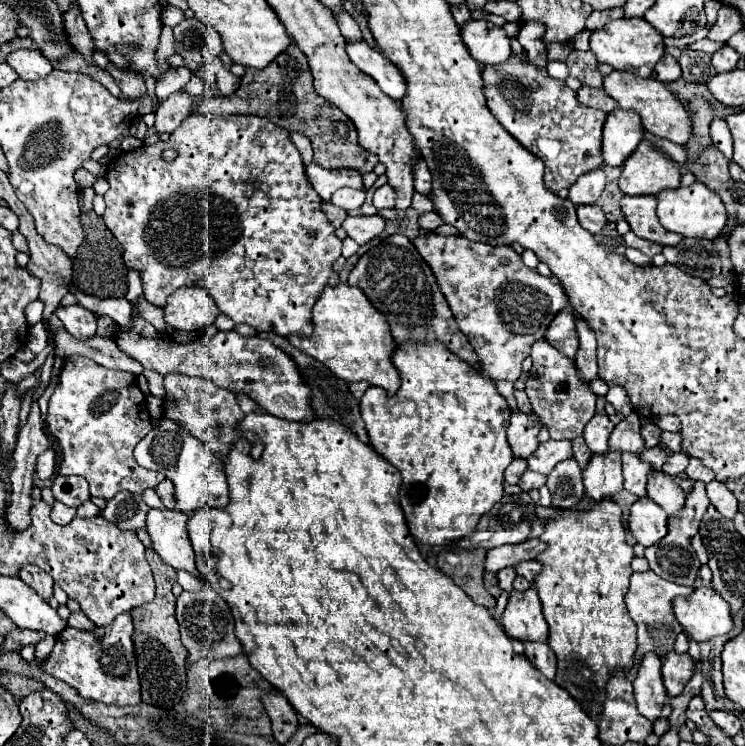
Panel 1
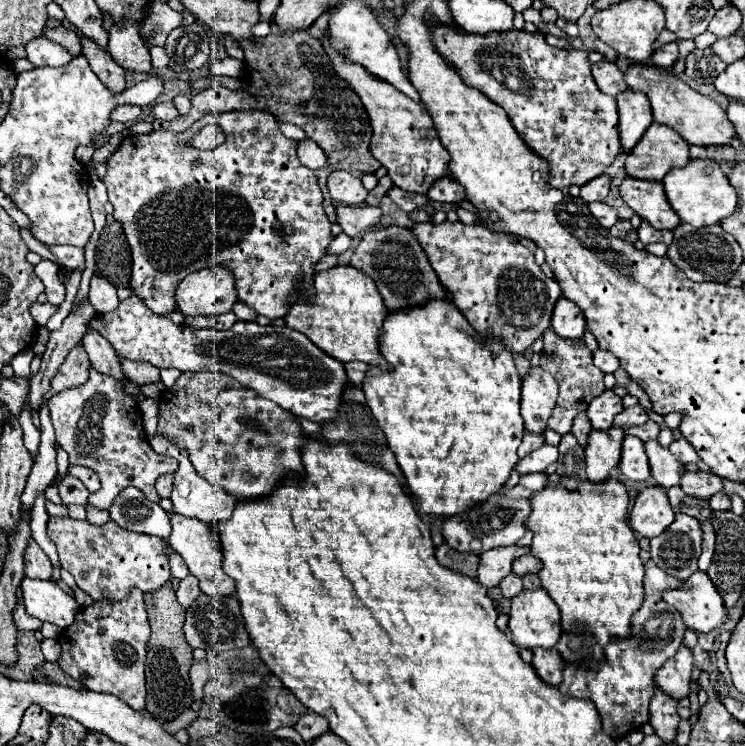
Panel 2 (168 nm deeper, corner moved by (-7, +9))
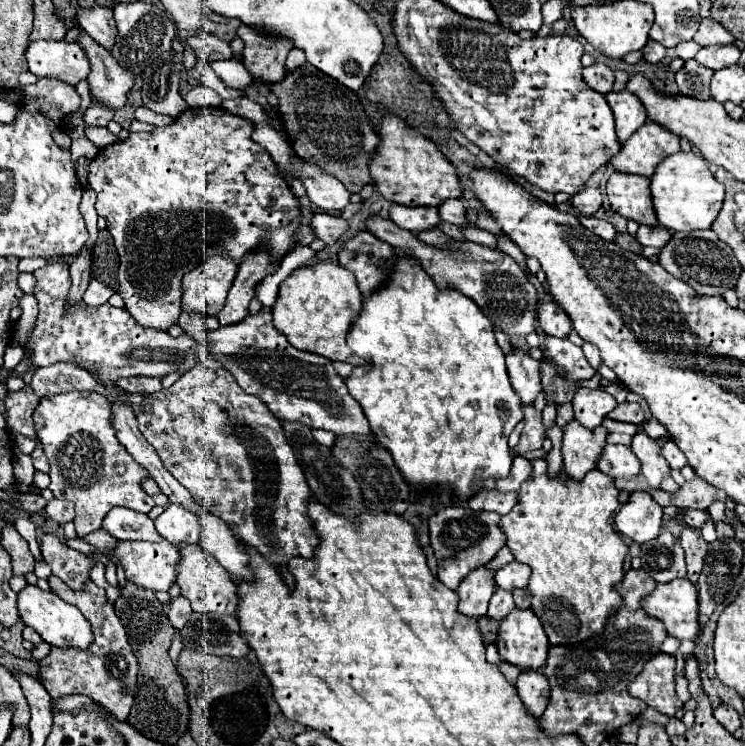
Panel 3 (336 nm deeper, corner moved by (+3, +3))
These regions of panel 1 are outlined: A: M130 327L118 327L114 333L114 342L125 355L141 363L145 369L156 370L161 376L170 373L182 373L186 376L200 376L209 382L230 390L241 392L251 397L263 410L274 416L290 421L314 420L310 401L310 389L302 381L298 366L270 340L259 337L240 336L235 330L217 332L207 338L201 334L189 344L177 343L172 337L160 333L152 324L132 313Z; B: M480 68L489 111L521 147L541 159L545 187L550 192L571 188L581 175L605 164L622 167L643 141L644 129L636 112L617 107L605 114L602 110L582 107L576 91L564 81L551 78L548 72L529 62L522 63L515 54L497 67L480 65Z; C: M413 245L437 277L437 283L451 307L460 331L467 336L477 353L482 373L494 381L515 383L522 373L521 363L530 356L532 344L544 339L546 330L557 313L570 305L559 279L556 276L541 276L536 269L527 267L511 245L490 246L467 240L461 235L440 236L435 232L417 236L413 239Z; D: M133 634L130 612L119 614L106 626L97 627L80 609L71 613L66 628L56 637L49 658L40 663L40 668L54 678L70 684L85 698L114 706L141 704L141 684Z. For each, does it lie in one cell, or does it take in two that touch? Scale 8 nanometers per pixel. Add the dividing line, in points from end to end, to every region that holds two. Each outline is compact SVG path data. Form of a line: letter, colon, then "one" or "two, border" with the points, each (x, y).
A: one
B: two, border (607, 114), (601, 129), (600, 145), (600, 153), (604, 164)
C: one
D: two, border (66, 625), (89, 631), (97, 628)

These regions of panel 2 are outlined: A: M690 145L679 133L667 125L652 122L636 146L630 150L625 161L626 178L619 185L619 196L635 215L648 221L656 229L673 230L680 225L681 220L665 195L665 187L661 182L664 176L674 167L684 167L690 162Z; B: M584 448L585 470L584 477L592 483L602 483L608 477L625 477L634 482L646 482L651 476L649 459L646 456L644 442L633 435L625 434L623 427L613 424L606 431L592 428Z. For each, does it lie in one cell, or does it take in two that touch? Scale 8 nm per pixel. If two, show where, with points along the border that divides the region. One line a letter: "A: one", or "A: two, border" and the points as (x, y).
A: two, border (627, 176), (658, 180), (660, 182)
B: two, border (625, 434), (621, 441), (620, 456), (617, 463), (619, 474)

